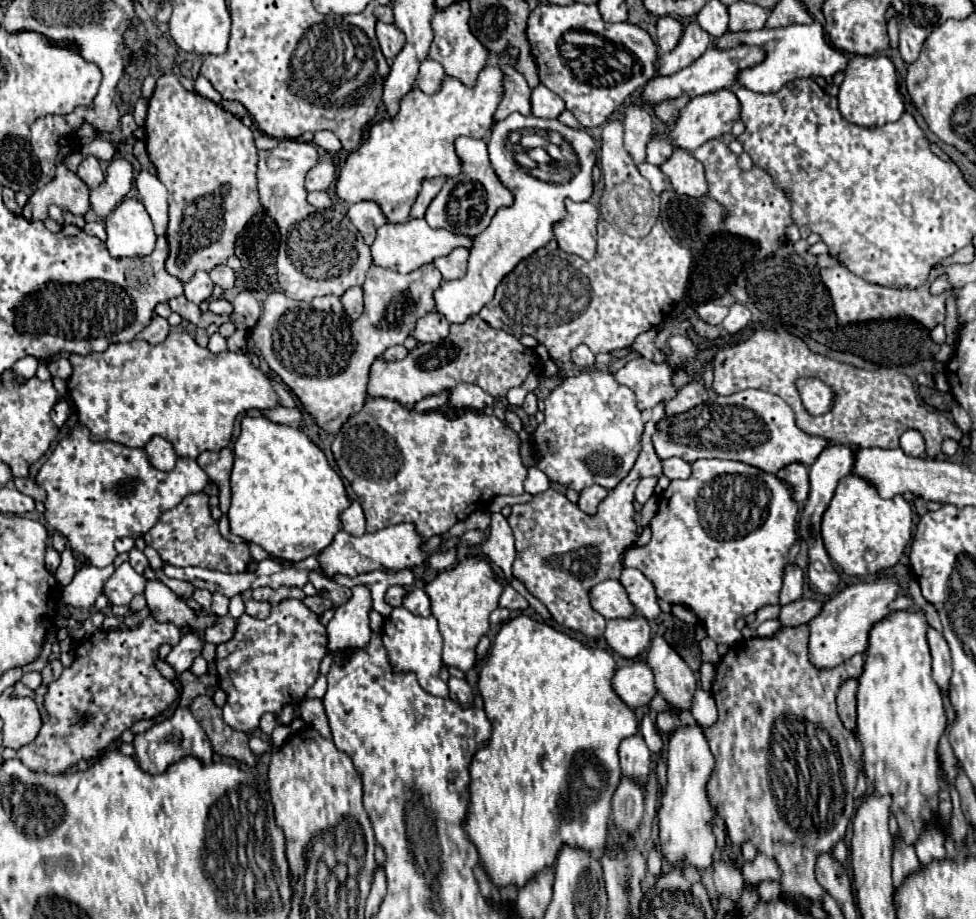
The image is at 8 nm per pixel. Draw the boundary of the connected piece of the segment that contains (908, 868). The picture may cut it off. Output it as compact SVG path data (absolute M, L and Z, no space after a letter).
M894 838L894 850L892 850L892 882L894 886L900 886L902 880L916 872L920 868L918 856L914 852L914 846L906 844L902 838Z

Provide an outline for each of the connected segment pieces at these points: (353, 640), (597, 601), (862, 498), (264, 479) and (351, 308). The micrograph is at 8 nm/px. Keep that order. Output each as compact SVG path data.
M354 586L352 598L344 606L336 608L334 618L326 626L328 652L326 658L322 658L320 662L322 674L328 674L332 664L342 666L350 650L362 650L368 646L372 634L368 620L370 610L372 610L370 590L366 586Z
M606 580L596 584L590 592L590 602L592 602L592 608L600 612L606 620L636 616L636 608L628 600L628 594L618 580Z
M850 474L838 482L834 498L822 518L822 540L832 562L850 576L876 574L898 564L910 540L912 508L902 496L884 500L866 480Z
M244 416L240 422L230 490L230 532L292 562L320 554L342 528L340 514L350 506L342 478L304 430L282 426L262 416Z
M360 286L346 290L346 294L340 300L342 300L342 306L350 318L358 318L362 314L364 304L362 304L362 288Z

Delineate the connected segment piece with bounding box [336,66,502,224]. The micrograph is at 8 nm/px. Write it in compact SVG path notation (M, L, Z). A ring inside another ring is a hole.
M486 66L474 88L464 86L456 78L446 78L434 96L412 88L402 98L398 114L372 124L358 150L350 152L336 182L336 196L348 204L362 200L378 202L388 222L408 222L422 180L456 176L462 170L462 162L454 152L454 140L458 136L484 138L494 124L494 110L500 98L502 72L498 66Z

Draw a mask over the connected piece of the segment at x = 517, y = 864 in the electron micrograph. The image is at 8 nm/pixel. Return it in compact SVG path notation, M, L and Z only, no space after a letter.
M524 614L514 618L506 626L502 626L498 636L494 638L492 650L484 658L480 666L480 674L478 674L478 690L484 700L484 712L492 724L492 736L486 742L486 746L474 752L474 758L470 762L470 806L468 806L468 814L464 820L464 830L470 842L476 846L480 864L486 870L494 886L502 888L502 886L514 884L516 888L524 888L524 884L532 880L538 872L554 866L556 854L564 843L584 850L600 850L606 844L608 820L610 820L610 800L622 776L620 764L618 764L618 744L622 742L622 738L638 734L638 722L634 718L634 712L612 690L610 682L612 682L614 670L616 670L614 658L610 652L600 650L600 648L588 648L582 642L570 638L568 634L562 634L554 630L552 626L536 622Z

